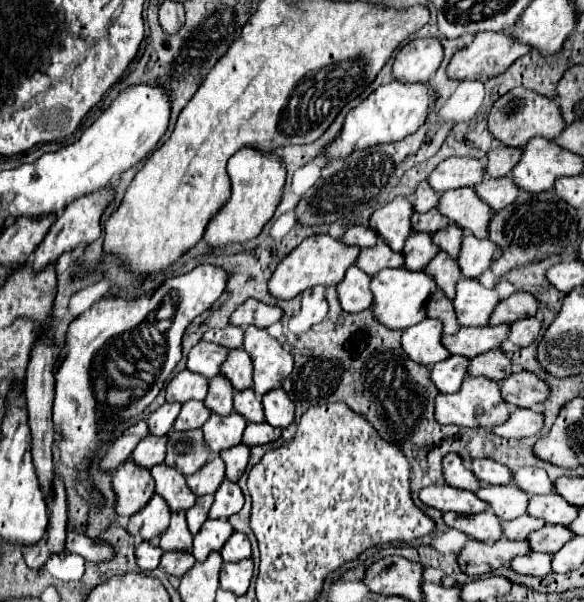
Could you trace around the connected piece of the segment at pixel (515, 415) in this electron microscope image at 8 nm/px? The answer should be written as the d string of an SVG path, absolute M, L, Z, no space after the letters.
M512 408L510 418L506 424L494 426L492 432L500 438L528 438L538 434L542 428L542 414L538 410L528 410L528 408Z

